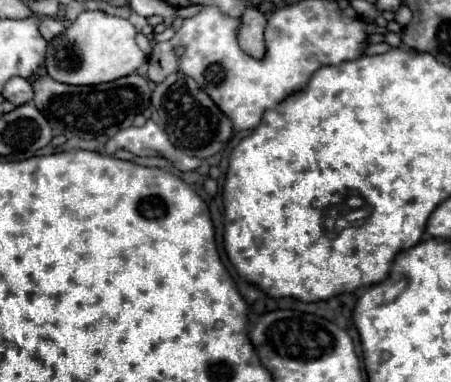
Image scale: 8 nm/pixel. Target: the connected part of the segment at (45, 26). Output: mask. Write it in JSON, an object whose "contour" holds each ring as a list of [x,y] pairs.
{"contour":[[[46,18],[46,20],[40,20],[40,34],[44,40],[52,40],[56,38],[58,34],[62,34],[66,30],[66,24],[60,22],[60,20],[54,20],[54,18]]]}

